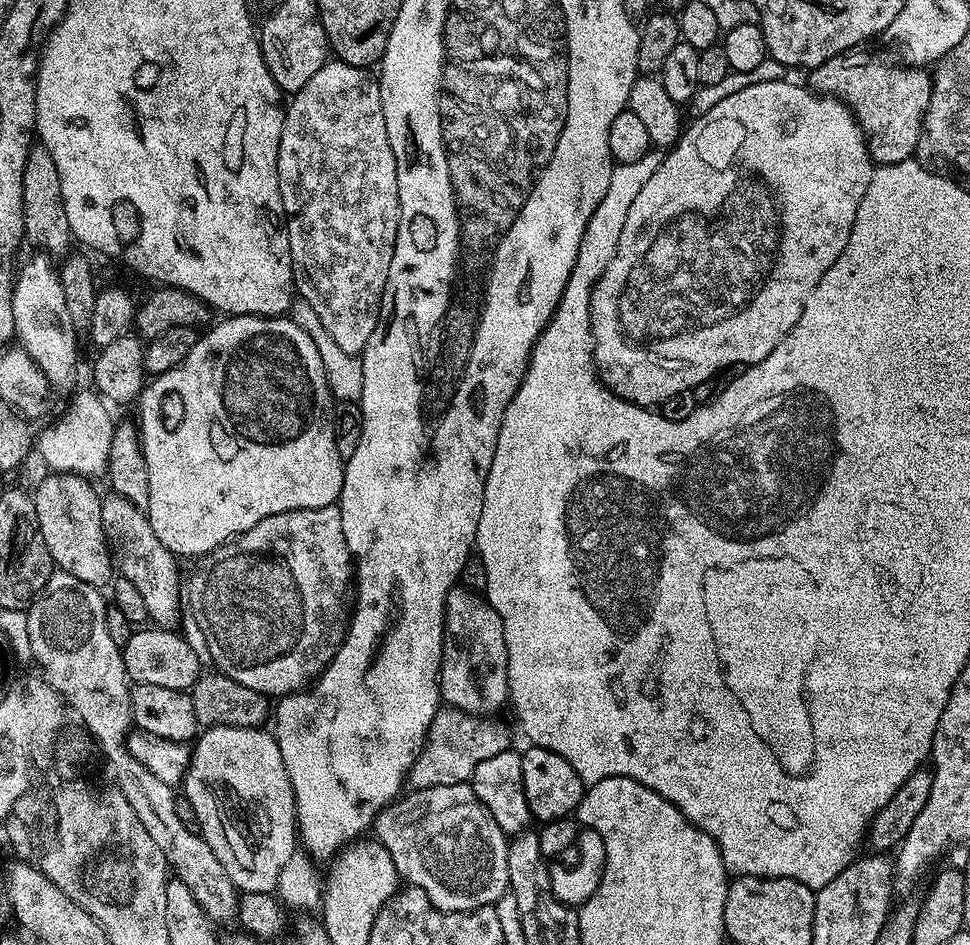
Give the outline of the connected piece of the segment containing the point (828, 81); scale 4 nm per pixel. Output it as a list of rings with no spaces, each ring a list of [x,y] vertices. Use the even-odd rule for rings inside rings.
[[[852,50],[822,62],[807,73],[807,87],[813,92],[833,96],[851,110],[856,124],[864,131],[864,141],[873,165],[897,164],[916,155],[924,115],[932,93],[932,77],[923,67],[887,64],[875,60],[864,50]]]

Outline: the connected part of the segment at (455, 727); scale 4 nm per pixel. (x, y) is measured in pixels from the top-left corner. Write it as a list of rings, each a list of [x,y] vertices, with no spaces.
[[[456,709],[439,710],[428,730],[425,746],[406,778],[409,787],[415,790],[432,785],[467,783],[478,763],[509,749],[507,732],[492,723]]]

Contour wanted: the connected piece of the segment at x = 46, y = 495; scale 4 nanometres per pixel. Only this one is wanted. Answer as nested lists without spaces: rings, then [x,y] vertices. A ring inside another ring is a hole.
[[[49,473],[33,491],[39,529],[53,565],[72,574],[79,581],[98,589],[111,585],[114,565],[105,538],[101,518],[101,495],[97,494],[87,477],[76,473]]]

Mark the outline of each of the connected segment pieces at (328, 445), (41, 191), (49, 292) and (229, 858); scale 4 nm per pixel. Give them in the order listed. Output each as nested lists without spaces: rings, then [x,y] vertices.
[[[287,315],[228,316],[220,318],[220,321],[214,324],[197,339],[180,365],[149,379],[144,385],[144,391],[138,397],[140,445],[144,447],[146,470],[150,478],[150,502],[146,515],[154,534],[158,536],[158,541],[162,542],[162,546],[172,552],[176,558],[206,556],[240,532],[250,530],[250,526],[262,522],[262,518],[270,518],[274,514],[282,514],[290,510],[325,508],[336,504],[344,485],[345,461],[340,459],[338,450],[334,446],[336,432],[332,429],[334,399],[328,388],[326,370],[323,369],[318,348],[311,340],[310,334],[300,329]]]
[[[43,146],[31,149],[26,158],[26,170],[22,174],[24,187],[24,235],[27,243],[37,244],[41,253],[52,258],[68,255],[74,244],[70,222],[66,222],[66,206],[62,202],[62,181],[58,178],[58,166]]]
[[[35,254],[24,265],[19,265],[18,275],[12,286],[12,309],[14,310],[15,339],[25,354],[34,361],[38,370],[46,374],[49,385],[53,389],[64,388],[72,380],[76,372],[76,336],[78,329],[72,324],[70,313],[66,311],[66,294],[60,284],[60,273],[57,265],[47,255]]]
[[[242,726],[203,729],[191,745],[188,769],[182,781],[182,795],[190,802],[195,823],[200,823],[199,835],[204,837],[210,850],[214,850],[218,862],[226,866],[226,874],[230,874],[241,893],[272,892],[282,866],[298,852],[294,790],[275,735],[264,731],[263,727]]]

